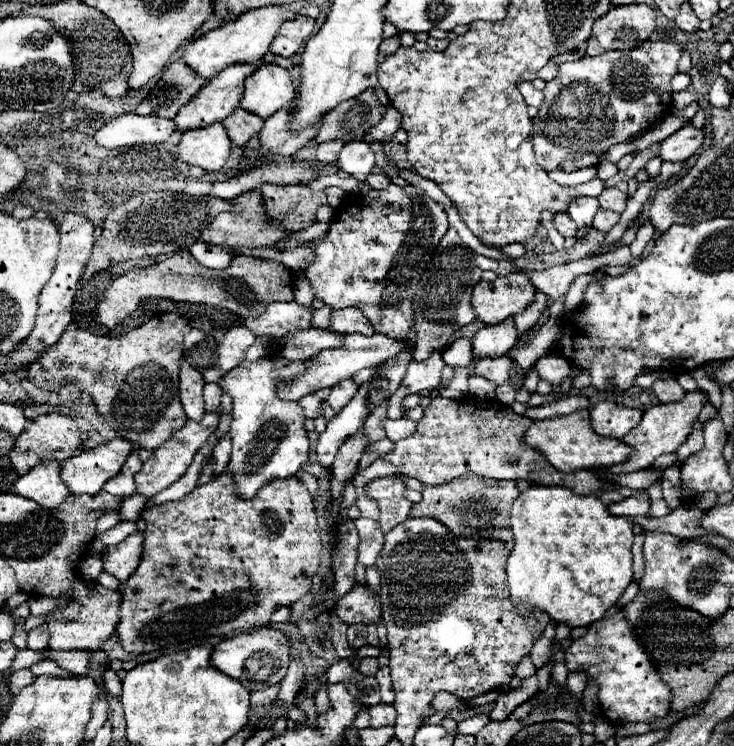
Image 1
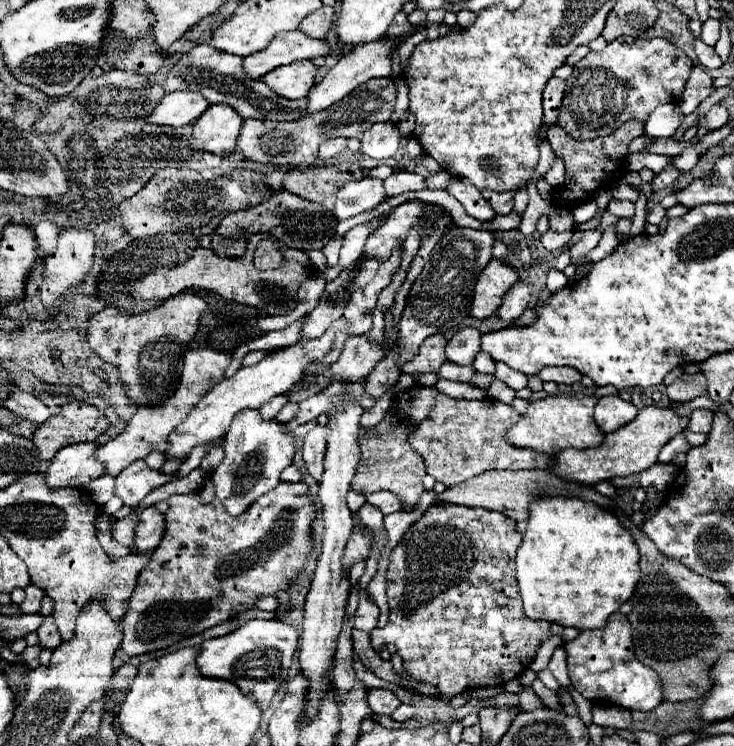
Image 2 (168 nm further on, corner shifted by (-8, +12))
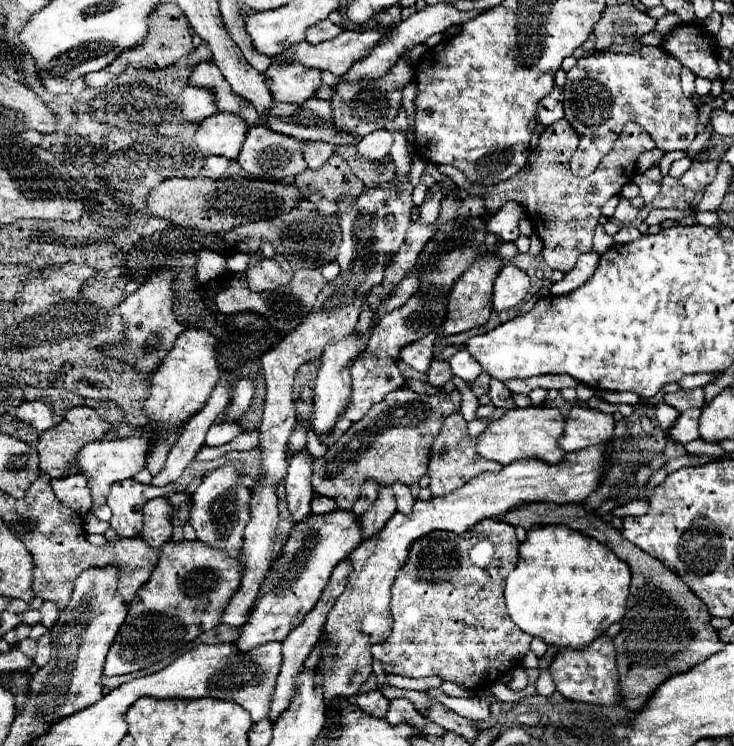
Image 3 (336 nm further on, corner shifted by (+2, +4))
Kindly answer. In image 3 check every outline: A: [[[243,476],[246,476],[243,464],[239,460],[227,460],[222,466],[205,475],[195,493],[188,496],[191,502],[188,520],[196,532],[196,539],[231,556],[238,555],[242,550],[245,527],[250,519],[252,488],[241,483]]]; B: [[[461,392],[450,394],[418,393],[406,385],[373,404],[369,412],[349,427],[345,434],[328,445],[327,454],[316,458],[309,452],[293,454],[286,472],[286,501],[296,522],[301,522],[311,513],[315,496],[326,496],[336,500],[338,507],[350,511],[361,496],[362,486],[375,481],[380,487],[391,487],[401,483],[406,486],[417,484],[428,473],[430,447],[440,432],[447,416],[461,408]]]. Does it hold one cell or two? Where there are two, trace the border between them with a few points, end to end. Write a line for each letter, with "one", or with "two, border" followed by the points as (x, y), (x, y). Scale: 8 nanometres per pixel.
A: one
B: two, border (316, 458), (311, 472), (311, 485), (315, 495)

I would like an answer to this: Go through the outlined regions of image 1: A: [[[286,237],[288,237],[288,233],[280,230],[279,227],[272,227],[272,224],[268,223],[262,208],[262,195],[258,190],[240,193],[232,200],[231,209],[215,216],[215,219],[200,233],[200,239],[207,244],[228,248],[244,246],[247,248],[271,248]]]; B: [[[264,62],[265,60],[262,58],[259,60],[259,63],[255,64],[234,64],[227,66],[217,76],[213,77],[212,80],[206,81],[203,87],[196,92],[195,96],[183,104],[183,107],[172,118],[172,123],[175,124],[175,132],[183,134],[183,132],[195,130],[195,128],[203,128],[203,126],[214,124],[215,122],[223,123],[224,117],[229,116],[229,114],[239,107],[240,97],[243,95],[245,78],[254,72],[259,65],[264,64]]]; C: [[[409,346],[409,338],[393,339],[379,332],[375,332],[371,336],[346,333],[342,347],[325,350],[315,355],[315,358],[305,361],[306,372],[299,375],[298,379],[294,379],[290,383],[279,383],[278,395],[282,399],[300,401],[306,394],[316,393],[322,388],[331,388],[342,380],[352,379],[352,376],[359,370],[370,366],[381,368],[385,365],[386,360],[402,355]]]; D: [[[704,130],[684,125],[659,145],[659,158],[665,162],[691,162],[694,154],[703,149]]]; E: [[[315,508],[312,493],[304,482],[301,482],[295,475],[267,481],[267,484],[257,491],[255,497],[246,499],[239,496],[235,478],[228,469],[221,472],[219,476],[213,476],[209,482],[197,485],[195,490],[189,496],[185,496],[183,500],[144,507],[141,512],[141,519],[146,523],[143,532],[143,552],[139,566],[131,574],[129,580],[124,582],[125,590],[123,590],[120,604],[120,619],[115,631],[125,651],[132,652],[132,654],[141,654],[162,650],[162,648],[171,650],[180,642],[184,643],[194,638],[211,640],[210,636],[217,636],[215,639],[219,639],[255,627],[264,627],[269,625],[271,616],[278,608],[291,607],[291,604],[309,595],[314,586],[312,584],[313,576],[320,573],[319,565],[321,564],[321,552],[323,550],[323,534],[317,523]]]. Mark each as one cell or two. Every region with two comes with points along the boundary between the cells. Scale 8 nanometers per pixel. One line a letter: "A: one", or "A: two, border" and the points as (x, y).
A: one
B: one
C: one
D: one
E: one

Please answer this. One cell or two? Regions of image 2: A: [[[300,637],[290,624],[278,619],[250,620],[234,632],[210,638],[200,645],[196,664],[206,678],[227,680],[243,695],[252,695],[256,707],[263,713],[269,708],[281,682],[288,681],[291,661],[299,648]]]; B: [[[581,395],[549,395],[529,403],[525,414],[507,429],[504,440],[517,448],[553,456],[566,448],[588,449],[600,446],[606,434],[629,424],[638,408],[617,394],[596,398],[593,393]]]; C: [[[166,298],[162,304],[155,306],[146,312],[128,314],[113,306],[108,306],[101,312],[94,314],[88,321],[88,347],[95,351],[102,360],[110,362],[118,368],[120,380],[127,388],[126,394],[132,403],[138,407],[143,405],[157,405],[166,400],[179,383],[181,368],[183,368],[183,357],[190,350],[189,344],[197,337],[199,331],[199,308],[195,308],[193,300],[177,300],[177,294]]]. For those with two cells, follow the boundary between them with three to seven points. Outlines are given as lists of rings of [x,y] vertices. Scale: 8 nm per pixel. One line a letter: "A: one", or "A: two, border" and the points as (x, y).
A: one
B: two, border (598, 398), (593, 405), (592, 419), (605, 434)
C: one

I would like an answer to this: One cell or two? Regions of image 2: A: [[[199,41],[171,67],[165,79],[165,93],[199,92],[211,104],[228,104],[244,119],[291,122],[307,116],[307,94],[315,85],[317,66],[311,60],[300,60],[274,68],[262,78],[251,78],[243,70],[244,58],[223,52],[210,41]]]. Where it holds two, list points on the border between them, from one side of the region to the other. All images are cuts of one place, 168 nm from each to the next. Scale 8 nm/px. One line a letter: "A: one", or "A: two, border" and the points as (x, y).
A: two, border (262, 78), (273, 90), (284, 97), (289, 99), (305, 97)

